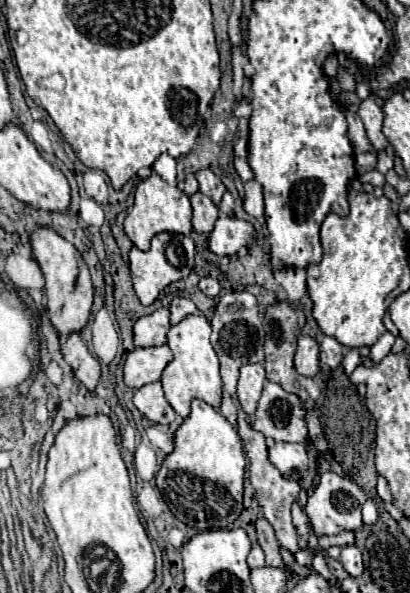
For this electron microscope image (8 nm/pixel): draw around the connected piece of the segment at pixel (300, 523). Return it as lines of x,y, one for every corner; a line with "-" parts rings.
295,503
293,505
293,511
291,511
291,515
293,515
293,525
295,525
295,529
297,529
297,533
299,533
299,537
301,537
301,545
307,545
307,539
309,539
309,529
307,529
307,517
303,515
303,511
301,511
301,507

